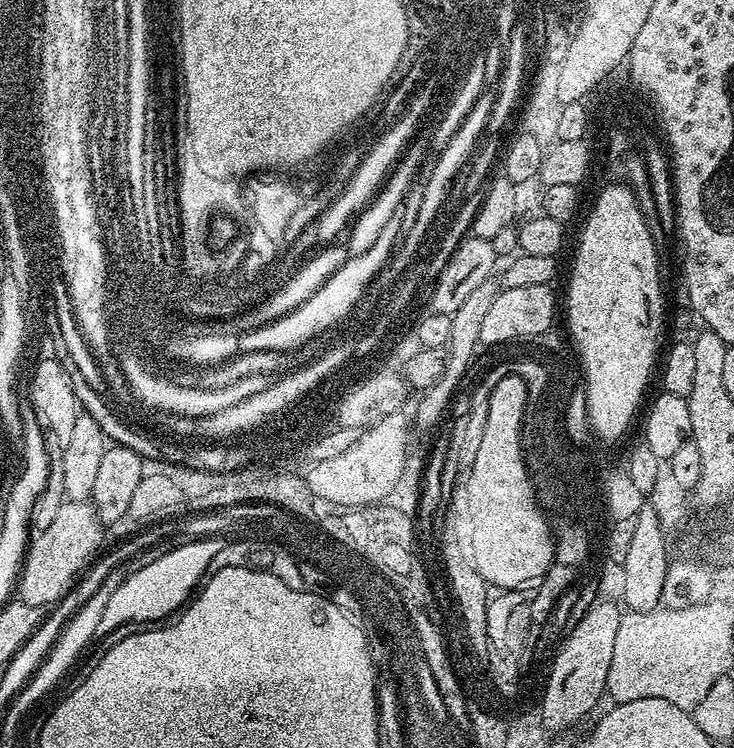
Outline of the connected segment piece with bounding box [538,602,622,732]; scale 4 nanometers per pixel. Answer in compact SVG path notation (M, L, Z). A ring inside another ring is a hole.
M612 602L593 604L590 611L577 624L567 629L562 643L555 649L551 657L552 669L549 670L548 681L544 684L544 697L538 703L546 729L560 732L563 728L572 727L583 716L590 715L600 699L605 699L614 638L617 637L622 615L621 609L616 609L615 606L617 607Z

